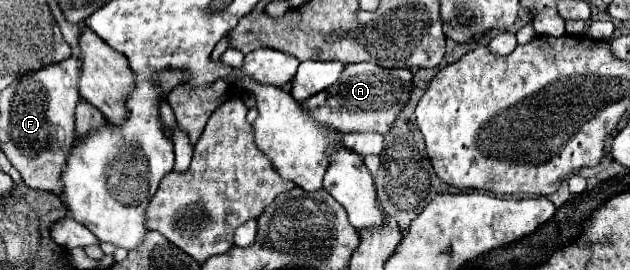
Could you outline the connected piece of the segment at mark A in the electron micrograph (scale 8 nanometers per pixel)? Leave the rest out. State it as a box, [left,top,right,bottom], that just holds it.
[300,64,410,134]

